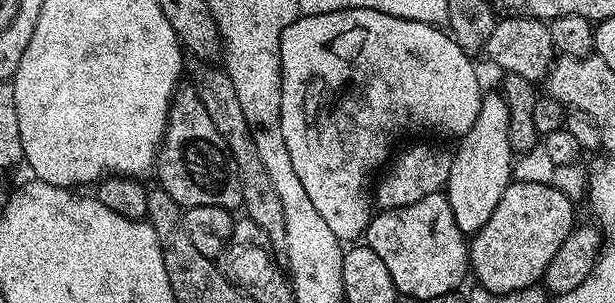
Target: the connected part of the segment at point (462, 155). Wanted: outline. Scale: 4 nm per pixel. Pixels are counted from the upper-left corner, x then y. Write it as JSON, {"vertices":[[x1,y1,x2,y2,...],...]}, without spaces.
{"vertices":[[488,91,481,102,481,110,477,110,477,122,469,126,464,136,458,137,456,148,453,148,449,178,445,185,445,195,453,210,453,222,464,234,474,234,489,222,493,210,497,210,497,202,501,202,501,194,513,182,513,153,509,146,509,108,505,106,505,98,498,91]]}

